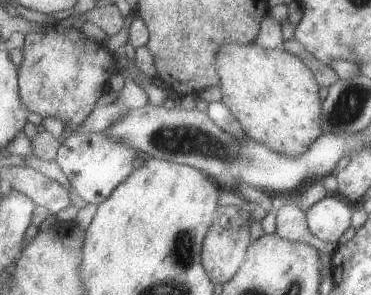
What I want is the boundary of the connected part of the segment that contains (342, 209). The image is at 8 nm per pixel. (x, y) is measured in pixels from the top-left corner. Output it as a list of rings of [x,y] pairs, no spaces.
[[[327,194],[322,200],[312,204],[305,211],[310,232],[330,245],[338,244],[342,234],[351,226],[351,216],[354,212],[354,207],[355,205],[338,196],[338,194]]]

